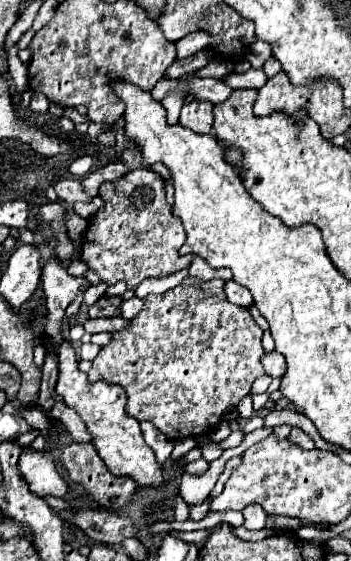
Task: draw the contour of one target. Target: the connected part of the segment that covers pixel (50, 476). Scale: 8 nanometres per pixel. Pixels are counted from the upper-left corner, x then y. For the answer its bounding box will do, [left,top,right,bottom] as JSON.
[18,447,68,497]

